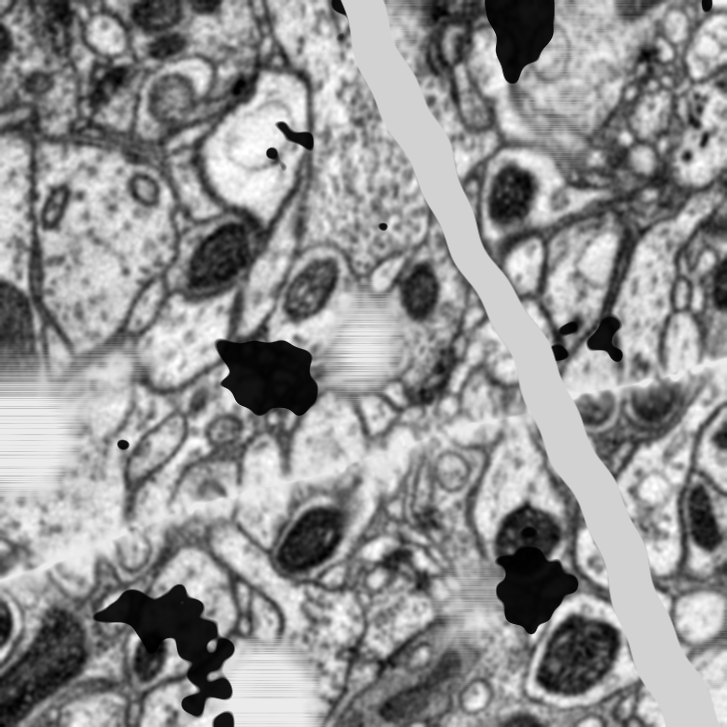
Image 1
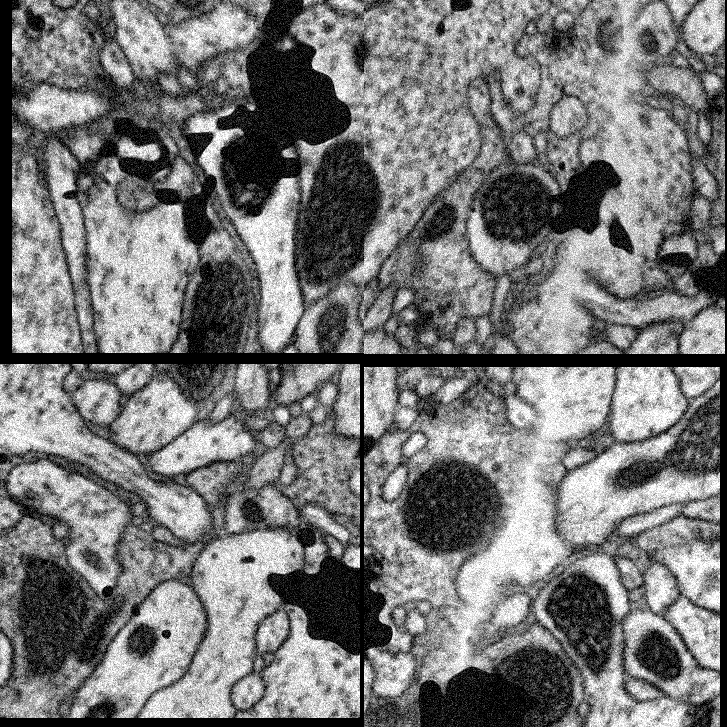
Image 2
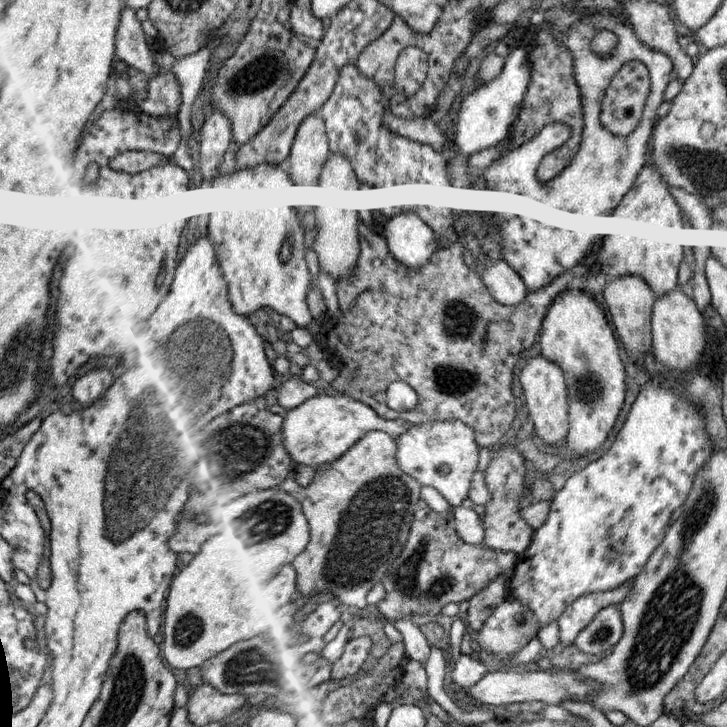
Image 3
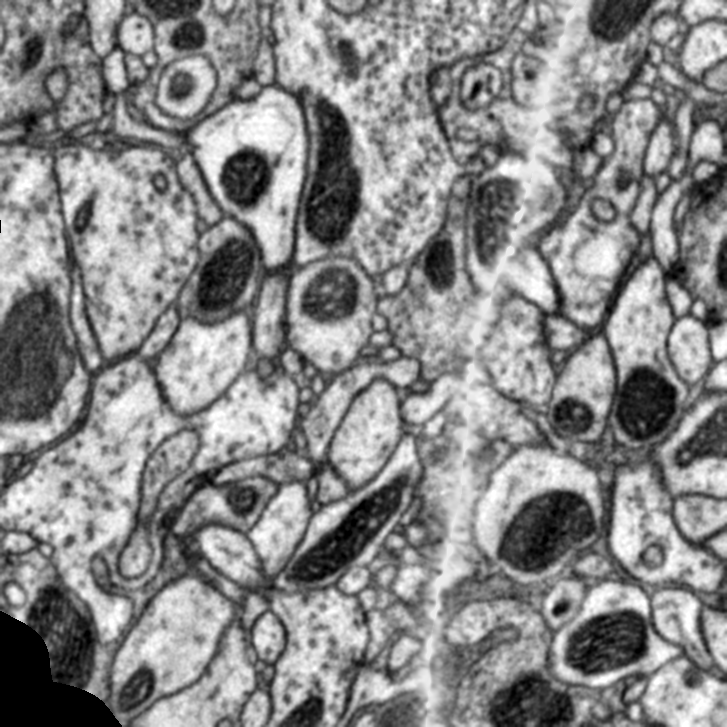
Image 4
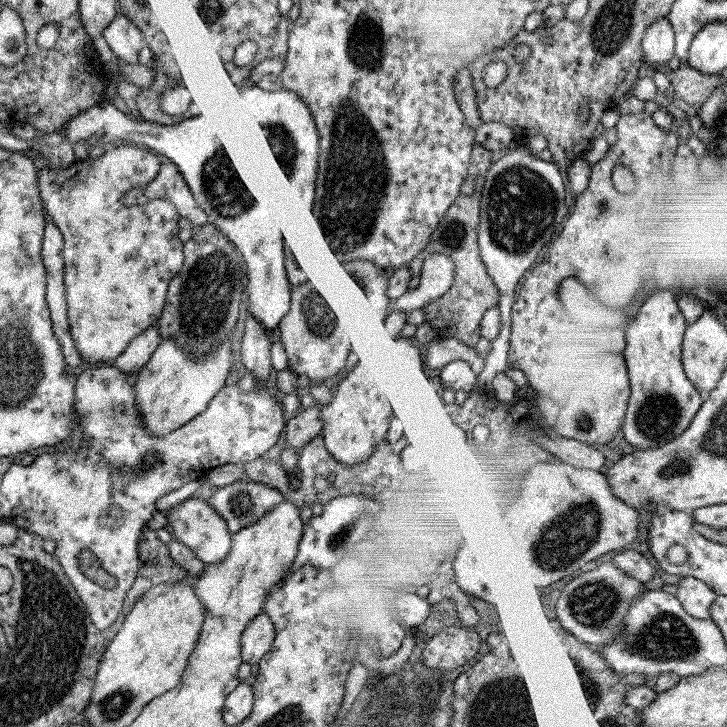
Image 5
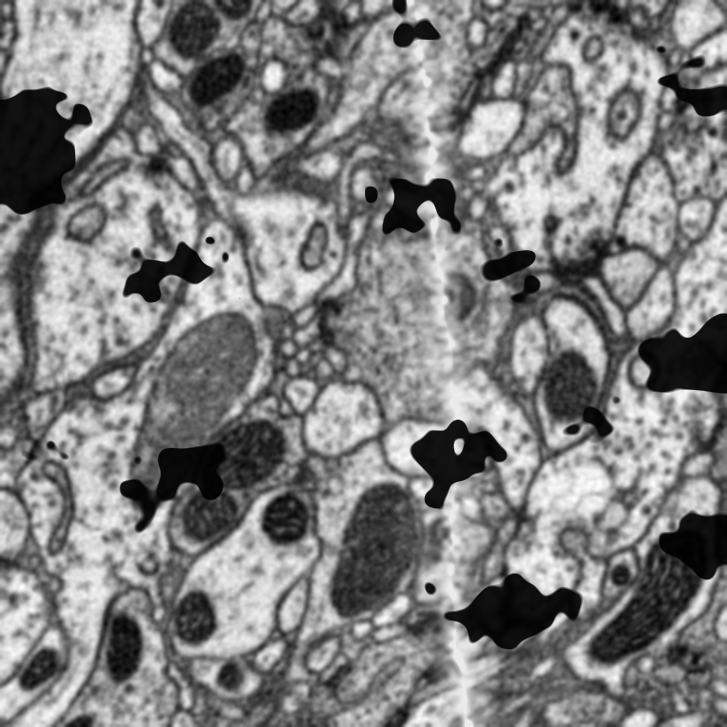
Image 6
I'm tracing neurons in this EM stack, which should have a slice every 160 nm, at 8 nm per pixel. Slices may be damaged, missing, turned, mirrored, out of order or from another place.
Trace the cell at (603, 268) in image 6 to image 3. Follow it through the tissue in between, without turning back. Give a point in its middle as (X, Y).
(629, 299)

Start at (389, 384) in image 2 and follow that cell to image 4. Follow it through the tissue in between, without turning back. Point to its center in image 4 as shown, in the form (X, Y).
(368, 433)

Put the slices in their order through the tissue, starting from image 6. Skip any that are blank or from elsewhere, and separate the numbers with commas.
6, 3, 1, 4, 5, 2

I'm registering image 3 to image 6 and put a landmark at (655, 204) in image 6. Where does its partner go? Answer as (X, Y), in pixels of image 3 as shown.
(663, 194)

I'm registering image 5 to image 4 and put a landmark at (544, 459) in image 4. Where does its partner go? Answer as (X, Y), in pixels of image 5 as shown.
(560, 459)

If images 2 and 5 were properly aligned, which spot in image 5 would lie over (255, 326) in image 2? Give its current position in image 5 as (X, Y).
(243, 322)

